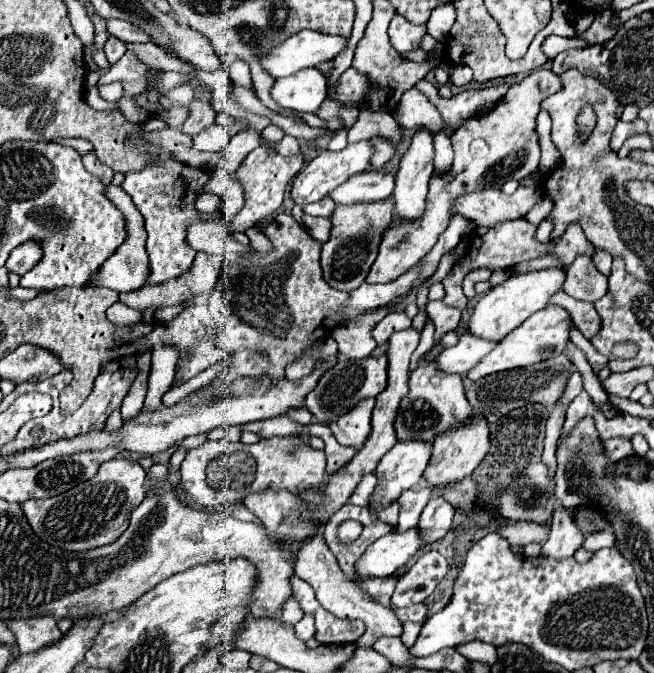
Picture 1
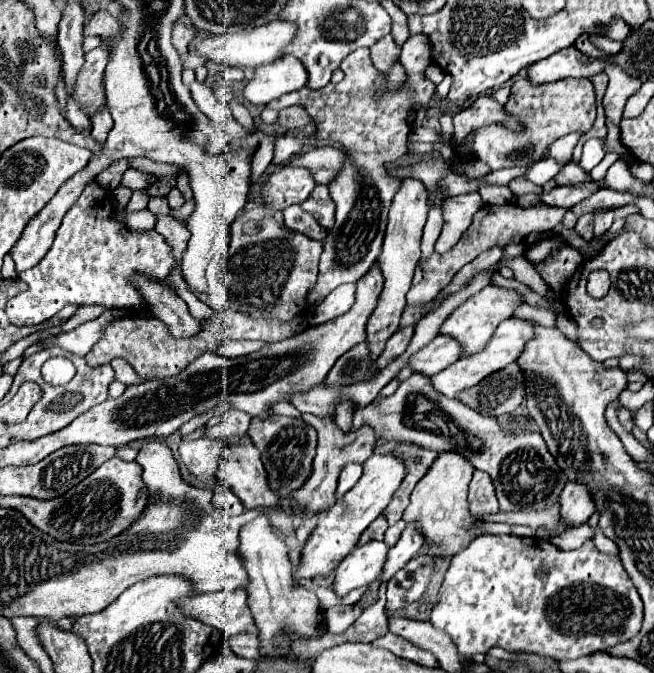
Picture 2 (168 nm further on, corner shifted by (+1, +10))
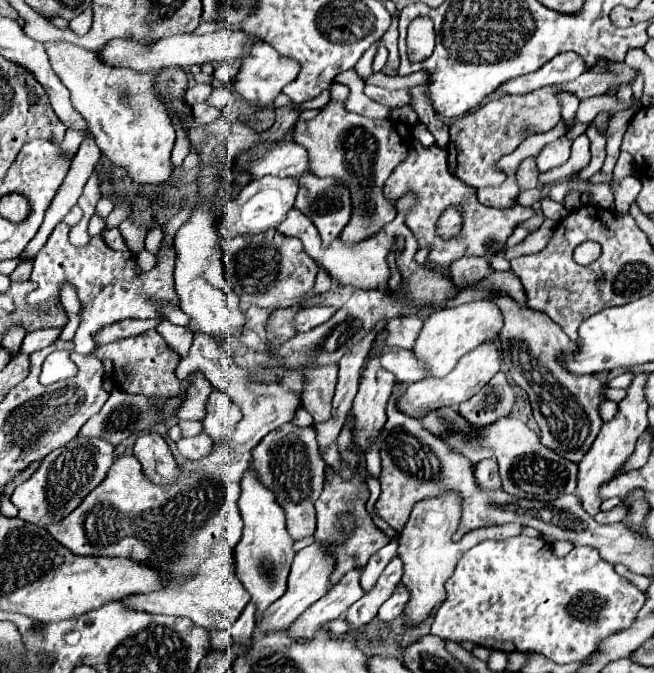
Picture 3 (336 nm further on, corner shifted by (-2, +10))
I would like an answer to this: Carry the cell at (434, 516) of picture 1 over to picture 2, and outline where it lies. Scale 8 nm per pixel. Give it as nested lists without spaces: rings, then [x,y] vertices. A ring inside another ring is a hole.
[[[407,524],[407,528],[401,534],[401,540],[389,550],[379,582],[389,582],[411,558],[419,554],[419,548],[423,546],[423,536],[415,526],[417,524]]]

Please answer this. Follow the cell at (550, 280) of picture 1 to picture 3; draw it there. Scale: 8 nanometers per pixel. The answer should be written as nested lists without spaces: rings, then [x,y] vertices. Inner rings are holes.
[[[476,300],[450,310],[438,310],[424,320],[424,328],[414,344],[414,352],[428,364],[428,376],[446,376],[458,360],[476,346],[498,338],[502,328],[502,312],[492,300]]]

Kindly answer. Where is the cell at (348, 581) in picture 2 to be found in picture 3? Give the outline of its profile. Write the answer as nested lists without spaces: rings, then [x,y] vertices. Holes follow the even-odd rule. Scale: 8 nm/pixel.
[[[354,568],[346,572],[338,584],[332,584],[328,592],[292,624],[290,636],[298,640],[308,640],[320,626],[326,626],[326,622],[340,618],[362,596],[362,572],[364,568]]]

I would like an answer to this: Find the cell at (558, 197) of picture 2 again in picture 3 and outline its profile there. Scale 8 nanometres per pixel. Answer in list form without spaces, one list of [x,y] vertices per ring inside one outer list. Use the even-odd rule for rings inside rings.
[[[534,188],[534,190],[522,190],[516,202],[522,206],[532,206],[534,202],[540,202],[540,200],[542,200],[542,190]]]

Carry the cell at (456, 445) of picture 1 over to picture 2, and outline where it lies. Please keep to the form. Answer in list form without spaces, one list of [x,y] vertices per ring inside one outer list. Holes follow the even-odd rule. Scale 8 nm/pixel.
[[[443,452],[437,456],[437,460],[433,462],[425,478],[421,478],[419,484],[415,486],[411,494],[411,504],[407,506],[403,520],[407,524],[409,522],[419,524],[419,532],[425,538],[425,544],[431,546],[427,556],[435,556],[435,558],[455,556],[457,552],[467,548],[467,544],[475,540],[475,536],[485,534],[485,530],[473,528],[477,520],[469,516],[467,488],[469,488],[473,470],[475,468],[461,454]]]

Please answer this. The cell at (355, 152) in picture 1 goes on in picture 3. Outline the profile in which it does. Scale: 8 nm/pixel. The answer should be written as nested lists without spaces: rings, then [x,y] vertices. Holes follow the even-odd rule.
[[[262,176],[258,180],[252,180],[250,184],[242,186],[240,192],[232,198],[228,198],[222,206],[222,216],[218,224],[218,232],[230,240],[238,234],[258,234],[266,232],[270,228],[280,226],[280,222],[286,218],[286,212],[292,210],[296,194],[298,194],[298,178],[278,178],[278,176]]]

